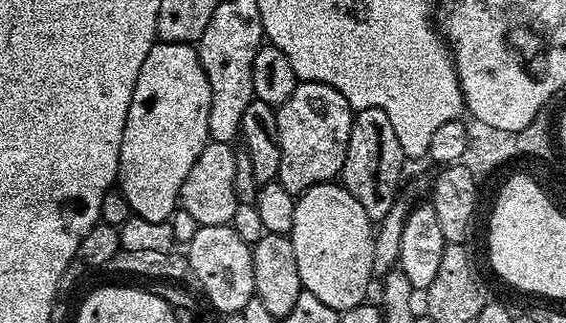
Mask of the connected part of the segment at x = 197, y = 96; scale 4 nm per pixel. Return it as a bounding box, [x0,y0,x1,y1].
[117,41,211,223]

